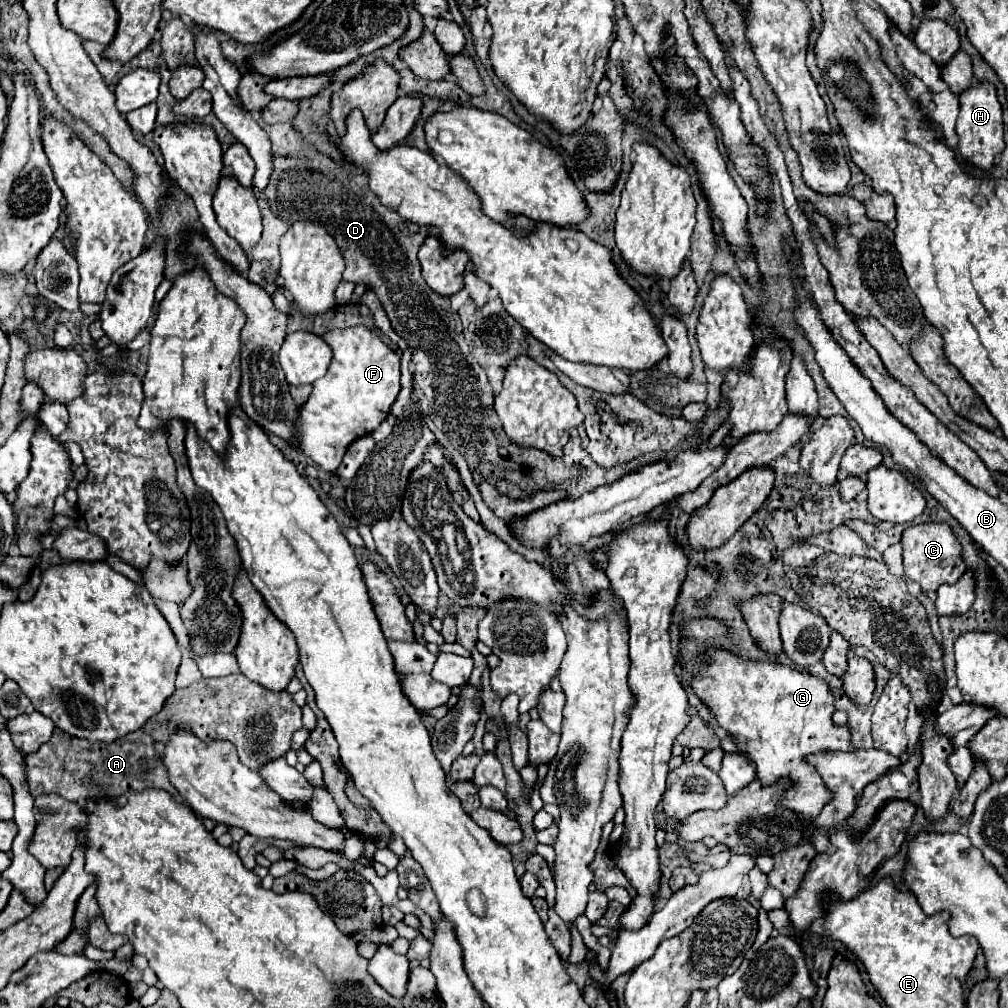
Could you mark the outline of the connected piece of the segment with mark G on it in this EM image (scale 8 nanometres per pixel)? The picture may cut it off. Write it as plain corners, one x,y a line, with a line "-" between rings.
714,651
712,659
708,661
708,667
700,669
700,673
692,677
692,689
712,709
720,727
724,727
738,741
744,755
756,763
758,779
762,781
762,785
772,785
782,775
792,777
794,787
788,789
786,799
782,799
782,803
786,803
788,809
800,813
802,819
818,815
818,811
830,801
830,791
824,787
824,781
820,779
816,769
804,761
804,755
818,751
852,751
848,725
838,727
832,723
834,697
826,683
808,673
794,671
786,665
742,661
732,653

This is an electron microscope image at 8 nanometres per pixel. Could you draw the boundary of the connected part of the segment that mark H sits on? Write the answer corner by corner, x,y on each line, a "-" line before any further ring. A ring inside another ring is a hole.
974,83
968,91
960,95
960,115
956,121
958,133
958,153
962,159
982,171
992,171
996,157
1002,155
1004,141
1004,121
1002,121
1002,105
996,99
996,87
992,83

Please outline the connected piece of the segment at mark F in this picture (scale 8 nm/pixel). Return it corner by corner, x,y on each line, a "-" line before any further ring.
364,325
348,329
330,329
322,335
322,339
326,339
326,343
332,347
334,357
328,367
328,373
322,379
314,381
314,389
306,405
302,405
300,409
300,415
296,419
294,441
298,449
304,455
308,455
320,469
334,473
342,463
342,457
350,447
350,443
354,443
364,435
370,435
390,415
390,407
400,391
400,357
388,345
384,345
376,333
368,331

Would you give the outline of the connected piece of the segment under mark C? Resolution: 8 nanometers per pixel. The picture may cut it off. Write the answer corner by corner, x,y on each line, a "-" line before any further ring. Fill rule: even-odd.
922,523
914,527
906,527
902,533
902,549
904,549
902,553
904,573
908,579
916,581
924,593
936,591
942,583
954,585
966,569
960,557
960,545
946,523

